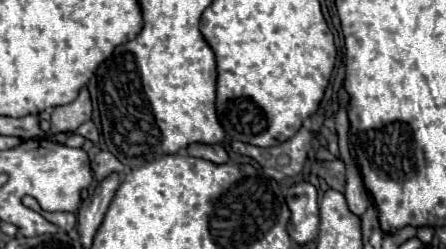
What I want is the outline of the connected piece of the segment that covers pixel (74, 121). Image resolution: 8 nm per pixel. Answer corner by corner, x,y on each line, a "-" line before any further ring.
81,89
79,97
71,105
55,107
51,113
51,133
73,131
91,119
91,97
87,89

